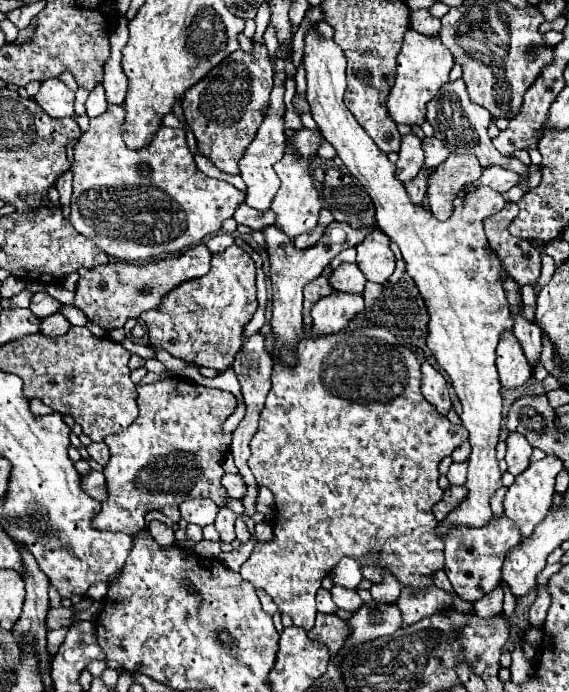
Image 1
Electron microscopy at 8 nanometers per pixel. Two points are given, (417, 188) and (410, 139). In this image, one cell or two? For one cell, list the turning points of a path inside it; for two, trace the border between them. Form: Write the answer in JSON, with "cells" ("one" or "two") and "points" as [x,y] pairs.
{"cells":"two","points":[[404,183],[411,182],[414,178],[416,178],[418,172],[420,172],[422,166],[424,165]]}

